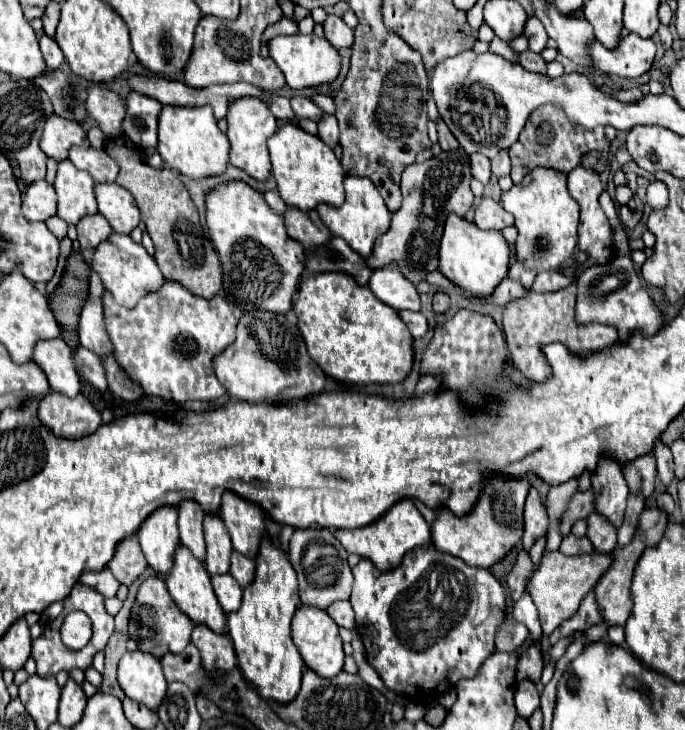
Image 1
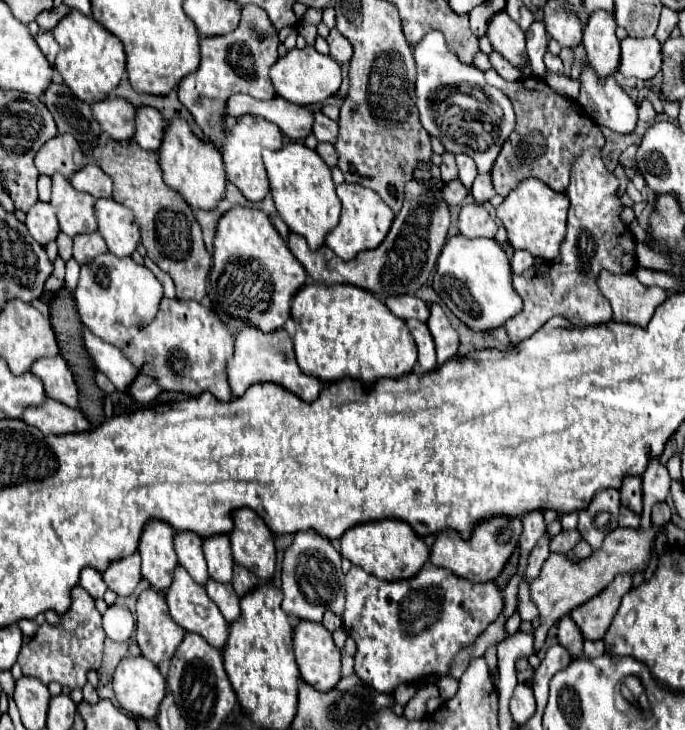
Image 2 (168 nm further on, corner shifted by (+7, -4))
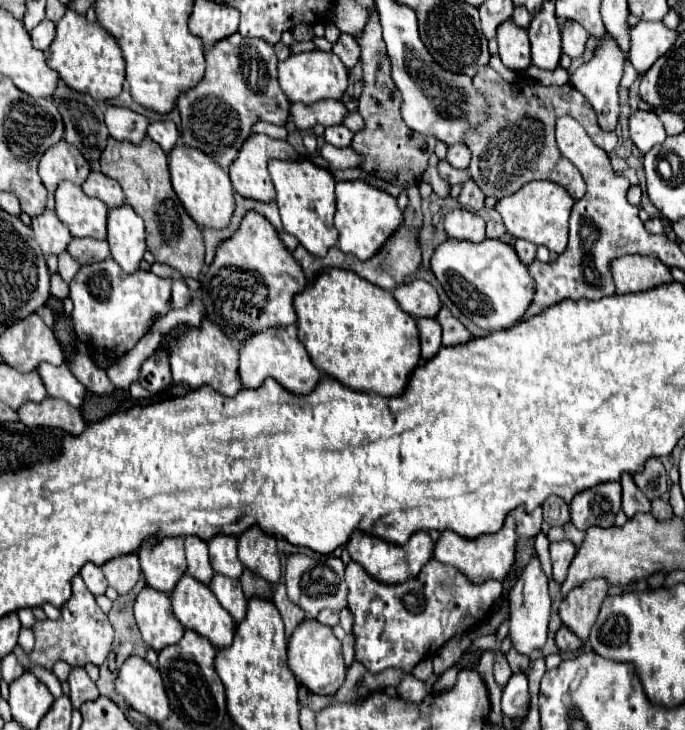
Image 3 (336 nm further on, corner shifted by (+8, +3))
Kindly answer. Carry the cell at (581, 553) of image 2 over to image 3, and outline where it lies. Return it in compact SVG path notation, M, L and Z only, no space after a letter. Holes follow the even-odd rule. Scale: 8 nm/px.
M563 540L563 542L553 542L551 544L551 560L553 560L553 578L557 580L557 584L561 584L567 576L567 568L571 564L571 560L575 558L577 548L573 542Z

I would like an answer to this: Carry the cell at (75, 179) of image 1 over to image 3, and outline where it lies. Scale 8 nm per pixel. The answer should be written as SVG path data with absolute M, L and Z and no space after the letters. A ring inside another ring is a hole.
M61 182L55 190L55 212L67 224L71 236L105 238L107 206L105 202L87 196L81 186Z

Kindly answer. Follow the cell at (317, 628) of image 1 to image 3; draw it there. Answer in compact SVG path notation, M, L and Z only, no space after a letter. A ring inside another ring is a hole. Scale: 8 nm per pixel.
M303 620L289 638L289 666L295 678L313 694L329 696L345 680L345 662L341 656L341 642L335 638L329 626L319 624L317 620Z

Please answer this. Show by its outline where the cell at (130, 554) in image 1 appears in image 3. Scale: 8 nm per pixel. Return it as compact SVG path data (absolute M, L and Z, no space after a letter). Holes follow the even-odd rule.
M135 552L123 554L119 558L105 562L101 566L101 570L103 570L109 586L113 586L119 594L127 594L135 586L139 572L141 572L139 570L139 558Z

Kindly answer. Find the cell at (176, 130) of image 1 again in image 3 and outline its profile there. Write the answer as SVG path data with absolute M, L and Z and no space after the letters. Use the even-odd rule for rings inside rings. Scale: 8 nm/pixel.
M175 144L175 148L169 152L169 174L175 194L199 226L225 228L229 224L235 208L233 186L227 170L223 170L209 154L185 144Z

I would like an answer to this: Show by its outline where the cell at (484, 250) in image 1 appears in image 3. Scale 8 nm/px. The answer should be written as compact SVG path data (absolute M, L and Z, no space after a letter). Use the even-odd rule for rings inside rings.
M447 238L437 246L431 258L431 270L451 302L479 328L495 332L519 322L533 300L533 278L527 266L517 258L513 246L501 240L469 242Z

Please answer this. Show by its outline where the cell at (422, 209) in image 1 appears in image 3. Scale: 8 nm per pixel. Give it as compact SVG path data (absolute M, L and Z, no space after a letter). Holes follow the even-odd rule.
M401 224L401 226L389 236L389 240L381 246L381 250L379 250L373 258L369 258L369 260L365 260L365 262L363 262L363 260L357 260L357 258L351 256L351 254L343 254L337 246L329 248L327 254L325 254L325 258L317 258L317 256L309 254L309 252L299 244L299 246L295 248L293 256L295 256L295 260L301 264L303 272L307 274L307 278L317 276L323 268L331 268L331 266L335 266L335 268L353 270L353 272L357 272L361 278L365 278L367 282L371 282L371 284L375 284L375 286L379 286L379 288L383 288L383 290L395 290L397 286L405 284L405 278L407 278L407 276L417 274L417 270L421 268L419 230L409 230L405 224Z

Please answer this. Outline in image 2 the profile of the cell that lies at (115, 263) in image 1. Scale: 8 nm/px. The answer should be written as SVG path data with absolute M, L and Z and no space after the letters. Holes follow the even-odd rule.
M112 253L98 255L90 265L82 265L74 291L74 301L84 327L118 349L130 343L136 329L142 329L142 325L148 325L156 317L162 297L162 285L148 267L134 263L134 259L114 257Z

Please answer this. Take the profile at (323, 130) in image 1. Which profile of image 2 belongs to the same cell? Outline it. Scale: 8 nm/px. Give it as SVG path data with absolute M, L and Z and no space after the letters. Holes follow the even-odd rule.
M320 143L318 149L316 149L316 153L322 157L322 161L324 161L330 169L338 165L338 153L336 153L336 149L334 149L332 143Z

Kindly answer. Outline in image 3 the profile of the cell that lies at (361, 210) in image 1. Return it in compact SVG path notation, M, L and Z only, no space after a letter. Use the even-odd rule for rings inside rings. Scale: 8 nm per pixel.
M343 180L335 186L337 194L337 212L335 212L335 228L339 232L337 246L345 254L353 254L359 260L371 258L379 246L389 238L393 230L403 222L403 212L397 208L393 196L385 194L383 190L373 188L363 180Z

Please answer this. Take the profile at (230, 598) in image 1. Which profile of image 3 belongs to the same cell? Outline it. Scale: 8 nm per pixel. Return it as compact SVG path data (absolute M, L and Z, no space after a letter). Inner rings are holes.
M215 574L213 580L211 580L211 584L209 584L209 588L217 596L217 600L221 602L221 606L233 616L235 622L241 622L241 618L245 618L247 598L243 596L239 580Z

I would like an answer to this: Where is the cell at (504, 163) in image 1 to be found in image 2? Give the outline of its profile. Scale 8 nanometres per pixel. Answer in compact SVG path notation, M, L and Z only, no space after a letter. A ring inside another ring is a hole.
M490 173L478 175L476 181L474 181L474 185L470 187L470 193L472 193L472 197L474 197L478 203L490 201L490 199L496 195L496 191L494 191L494 187L492 187L492 181L490 181Z

